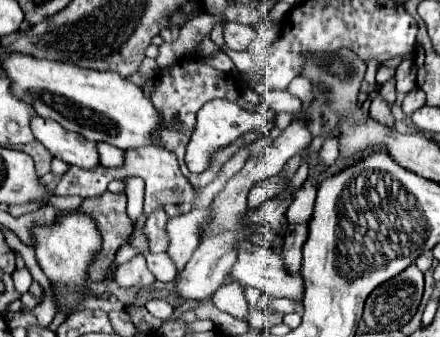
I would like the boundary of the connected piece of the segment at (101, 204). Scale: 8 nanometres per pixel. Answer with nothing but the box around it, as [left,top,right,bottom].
[82,192,134,280]

